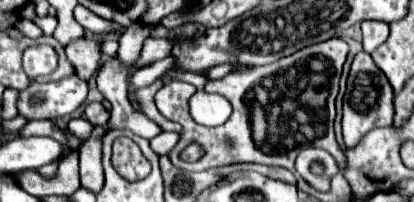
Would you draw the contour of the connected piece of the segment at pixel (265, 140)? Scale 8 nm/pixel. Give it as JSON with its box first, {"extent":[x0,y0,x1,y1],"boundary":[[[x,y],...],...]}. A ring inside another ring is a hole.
{"extent":[155,37,349,173],"boundary":[[[333,37],[319,45],[305,47],[271,65],[253,69],[243,67],[229,73],[221,81],[209,81],[205,91],[219,93],[233,105],[231,119],[227,119],[227,123],[221,127],[197,127],[189,115],[189,99],[195,93],[195,87],[167,81],[155,93],[155,105],[167,119],[179,121],[183,125],[177,145],[169,151],[171,163],[181,171],[205,171],[231,163],[263,163],[285,167],[295,173],[295,159],[299,151],[305,147],[319,147],[329,149],[339,167],[345,167],[345,153],[339,149],[333,135],[333,119],[341,67],[347,59],[347,53],[349,45],[339,37]],[[287,75],[297,75],[297,79],[289,77],[287,81]],[[299,75],[307,75],[305,87],[301,85]],[[293,85],[299,85],[299,89],[293,89]],[[193,141],[199,141],[207,153],[197,163],[183,163],[179,153]]]}

